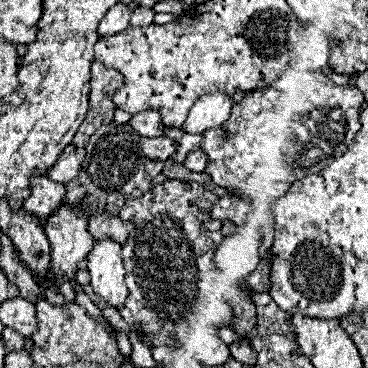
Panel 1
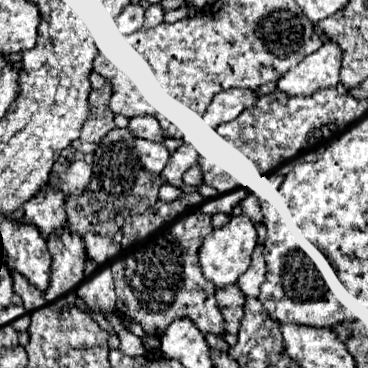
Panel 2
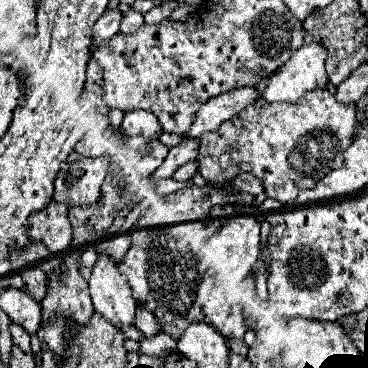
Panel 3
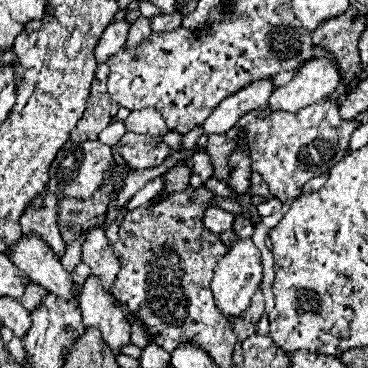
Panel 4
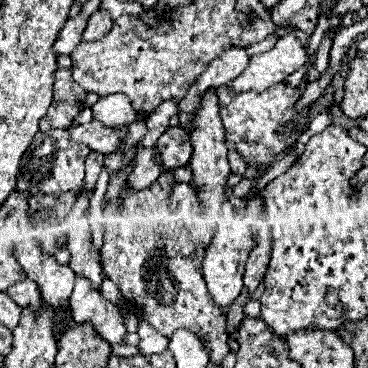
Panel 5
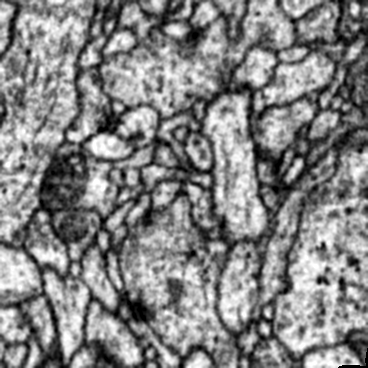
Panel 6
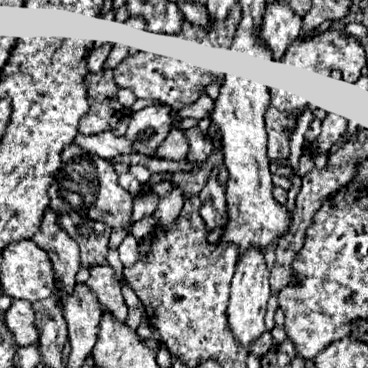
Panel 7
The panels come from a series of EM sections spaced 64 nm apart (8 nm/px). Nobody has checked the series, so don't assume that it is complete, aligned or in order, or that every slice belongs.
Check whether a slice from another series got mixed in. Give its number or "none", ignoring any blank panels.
none

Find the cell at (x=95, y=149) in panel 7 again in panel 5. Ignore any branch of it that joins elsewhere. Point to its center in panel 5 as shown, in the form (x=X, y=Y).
(x=98, y=138)

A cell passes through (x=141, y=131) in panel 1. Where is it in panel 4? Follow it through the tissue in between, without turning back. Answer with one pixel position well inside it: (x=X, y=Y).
(x=150, y=122)

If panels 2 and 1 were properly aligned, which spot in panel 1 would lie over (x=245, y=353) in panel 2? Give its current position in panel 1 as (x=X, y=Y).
(x=262, y=351)

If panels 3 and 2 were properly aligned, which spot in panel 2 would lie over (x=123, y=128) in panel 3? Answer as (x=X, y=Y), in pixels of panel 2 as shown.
(x=125, y=131)

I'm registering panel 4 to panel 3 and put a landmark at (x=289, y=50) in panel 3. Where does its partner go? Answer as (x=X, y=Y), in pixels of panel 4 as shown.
(x=299, y=58)

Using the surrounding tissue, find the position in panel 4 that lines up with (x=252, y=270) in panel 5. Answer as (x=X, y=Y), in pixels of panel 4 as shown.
(x=261, y=294)

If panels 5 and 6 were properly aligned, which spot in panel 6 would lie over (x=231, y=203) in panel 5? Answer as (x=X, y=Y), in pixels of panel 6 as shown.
(x=257, y=213)

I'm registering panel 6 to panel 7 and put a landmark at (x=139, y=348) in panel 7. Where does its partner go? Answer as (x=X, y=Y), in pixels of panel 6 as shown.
(x=129, y=348)

